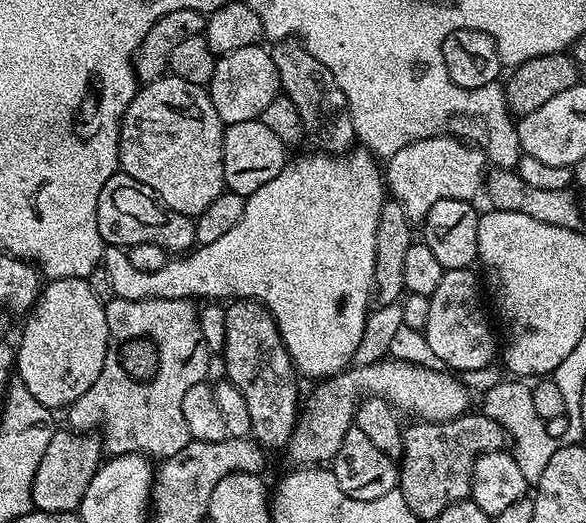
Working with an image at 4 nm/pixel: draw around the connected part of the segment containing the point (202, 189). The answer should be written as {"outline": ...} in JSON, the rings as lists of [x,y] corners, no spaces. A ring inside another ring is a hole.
{"outline":[[[161,75],[156,81],[139,86],[134,99],[122,118],[118,134],[118,165],[121,174],[140,181],[147,191],[153,193],[163,207],[196,217],[224,190],[224,165],[222,164],[222,133],[224,124],[212,105],[206,87],[192,85],[184,77]]]}

